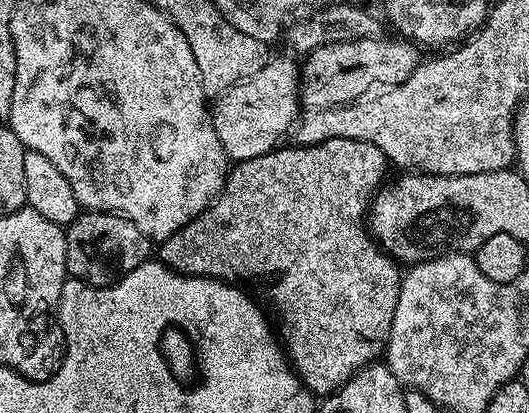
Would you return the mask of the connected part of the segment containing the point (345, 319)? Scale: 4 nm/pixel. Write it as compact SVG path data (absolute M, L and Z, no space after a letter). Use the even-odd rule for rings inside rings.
M331 139L309 147L284 146L277 146L265 155L259 155L253 159L239 160L229 170L223 189L209 207L198 217L191 219L182 229L178 229L178 233L174 233L169 239L159 244L158 259L159 262L166 264L169 271L177 271L180 275L204 275L208 279L225 281L257 279L258 282L264 283L264 295L272 302L272 307L276 310L277 320L275 319L275 322L278 324L278 339L292 370L313 396L327 397L333 395L346 381L350 381L350 377L356 372L361 371L370 363L377 362L385 354L386 344L390 337L390 325L394 321L394 305L398 305L402 267L379 243L373 240L366 226L370 204L376 192L381 190L385 182L384 174L390 170L390 164L388 158L382 153L382 149L378 149L378 145L370 145L370 141Z

